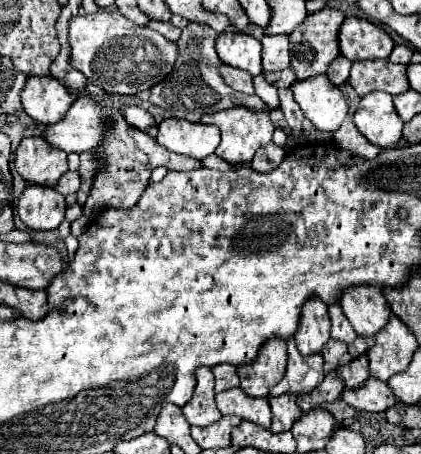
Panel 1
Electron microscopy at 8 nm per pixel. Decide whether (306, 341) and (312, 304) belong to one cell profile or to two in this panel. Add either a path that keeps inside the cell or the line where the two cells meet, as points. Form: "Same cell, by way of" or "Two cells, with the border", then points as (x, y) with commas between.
Same cell, by way of (308, 336), (312, 322)

